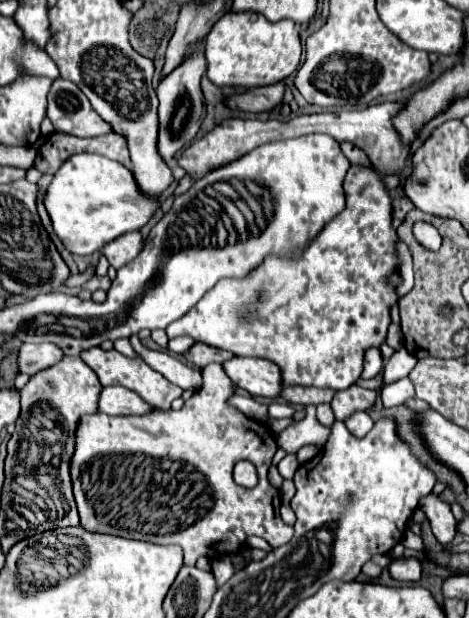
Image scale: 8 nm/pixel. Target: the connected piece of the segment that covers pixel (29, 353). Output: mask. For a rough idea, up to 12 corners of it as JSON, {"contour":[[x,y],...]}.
{"contour":[[22,343],[18,373],[34,375],[62,359],[52,343]]}

